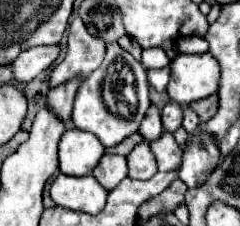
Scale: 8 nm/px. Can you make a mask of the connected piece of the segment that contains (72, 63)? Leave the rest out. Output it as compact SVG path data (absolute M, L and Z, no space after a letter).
M79 17L73 19L69 25L69 41L67 41L67 55L65 59L51 71L51 87L69 81L75 75L89 77L91 71L99 67L105 55L105 43L97 43L95 37L89 35L83 21Z

